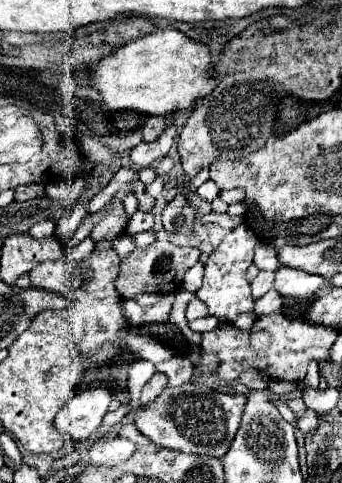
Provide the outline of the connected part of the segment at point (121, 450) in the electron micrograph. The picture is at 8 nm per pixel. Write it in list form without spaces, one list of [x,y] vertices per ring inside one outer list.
[[[114,437],[114,439],[98,439],[90,449],[88,457],[92,465],[118,465],[126,461],[132,451],[136,451],[136,445],[128,439]]]

